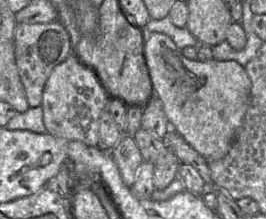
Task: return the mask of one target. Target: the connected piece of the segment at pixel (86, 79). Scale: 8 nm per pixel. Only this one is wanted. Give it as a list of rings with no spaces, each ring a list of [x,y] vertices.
[[[72,53],[58,64],[47,79],[41,107],[46,132],[67,140],[78,140],[90,146],[99,141],[99,118],[108,102],[93,74]]]

